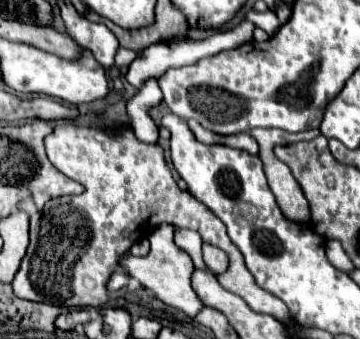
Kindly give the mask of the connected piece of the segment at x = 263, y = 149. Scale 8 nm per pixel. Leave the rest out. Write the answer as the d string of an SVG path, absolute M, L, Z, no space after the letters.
M254 128L248 132L250 136L256 138L258 146L260 146L260 160L264 162L264 166L272 166L274 154L272 148L276 144L292 144L292 142L300 142L300 140L312 140L320 134L320 130L306 130L306 132L298 132L298 134L290 134L290 132L282 132L282 130L262 130L262 128Z

